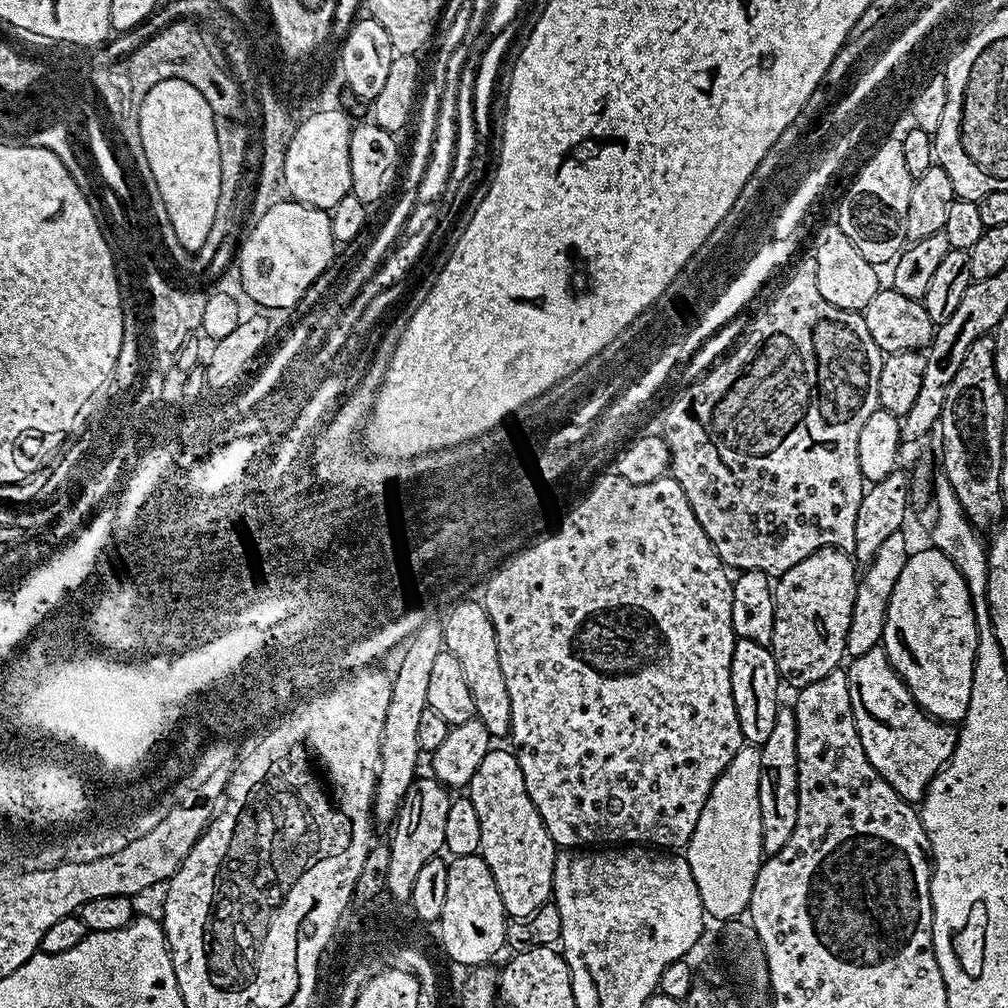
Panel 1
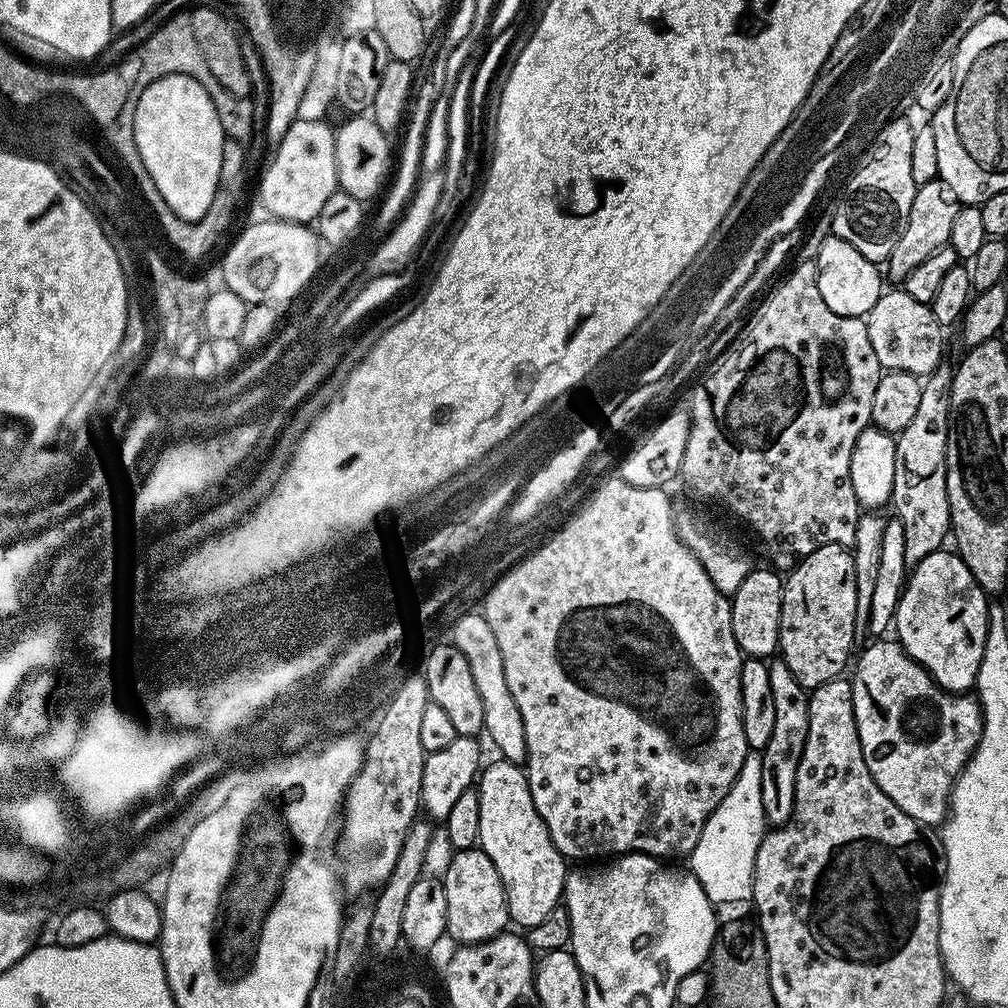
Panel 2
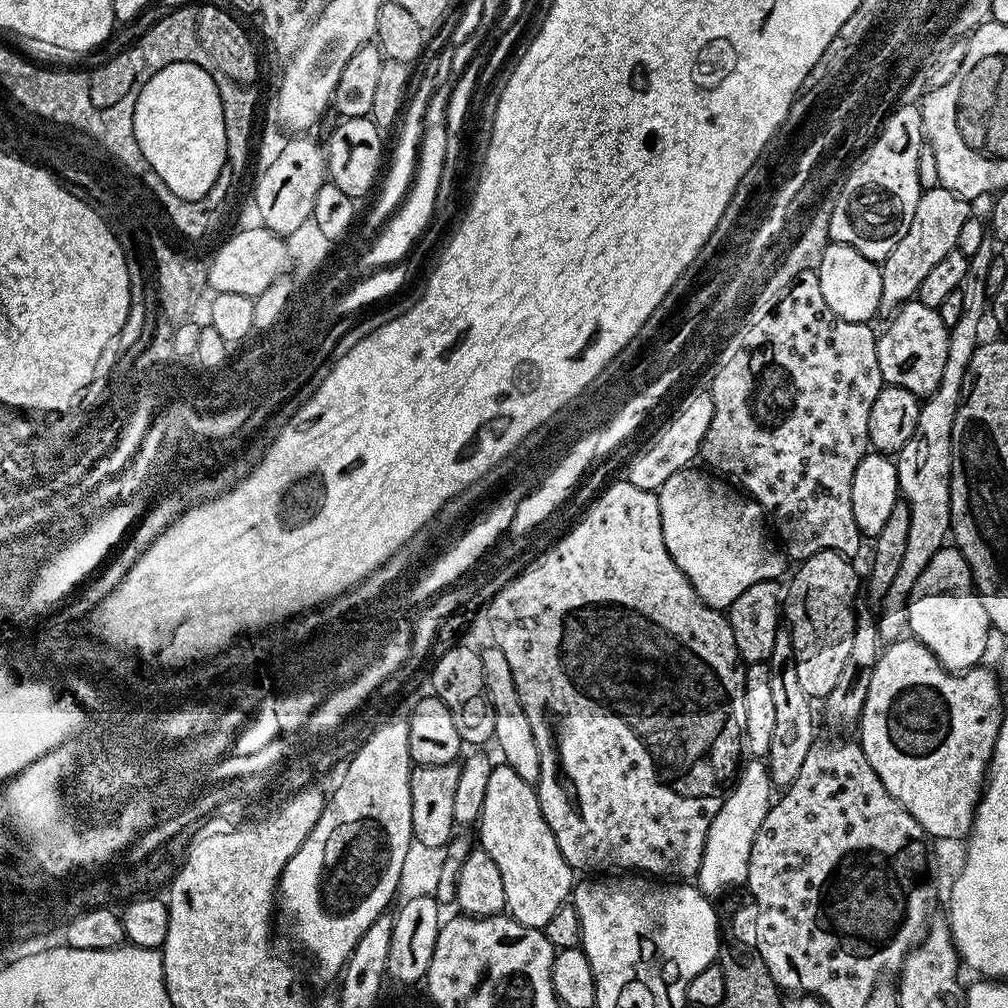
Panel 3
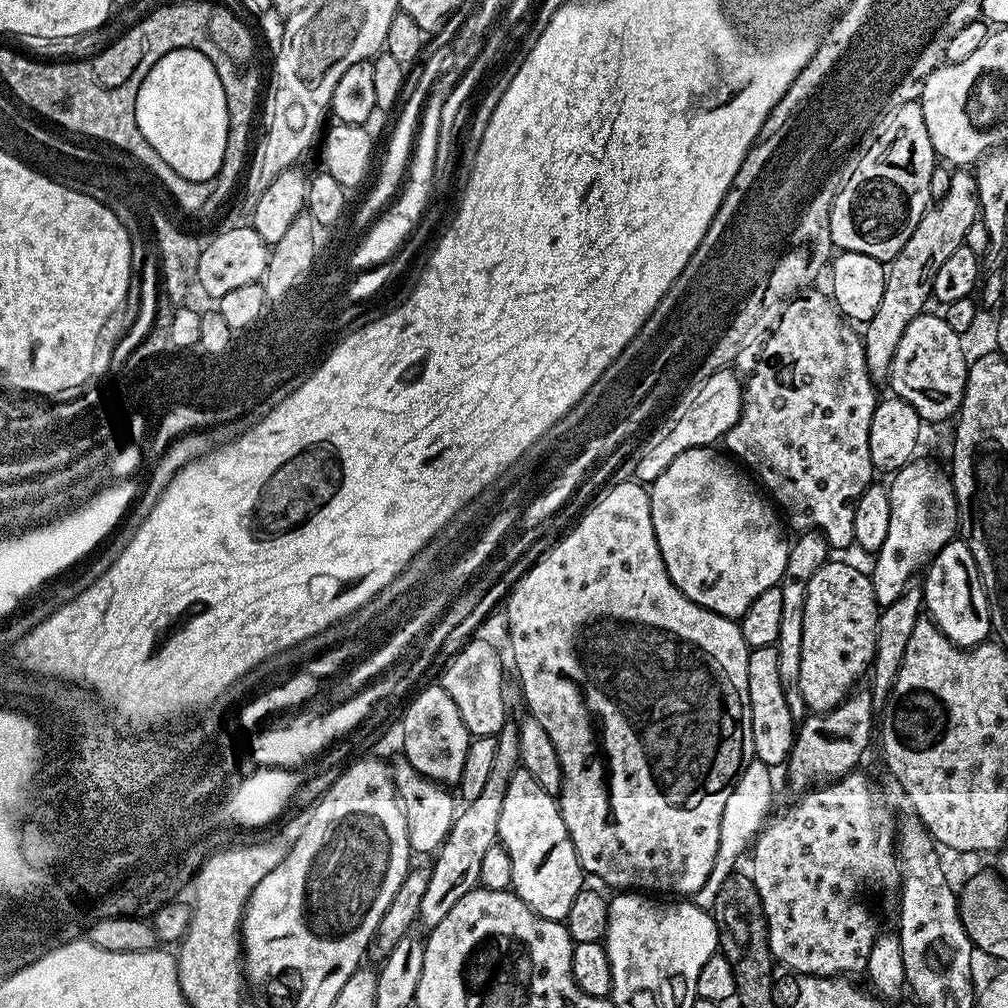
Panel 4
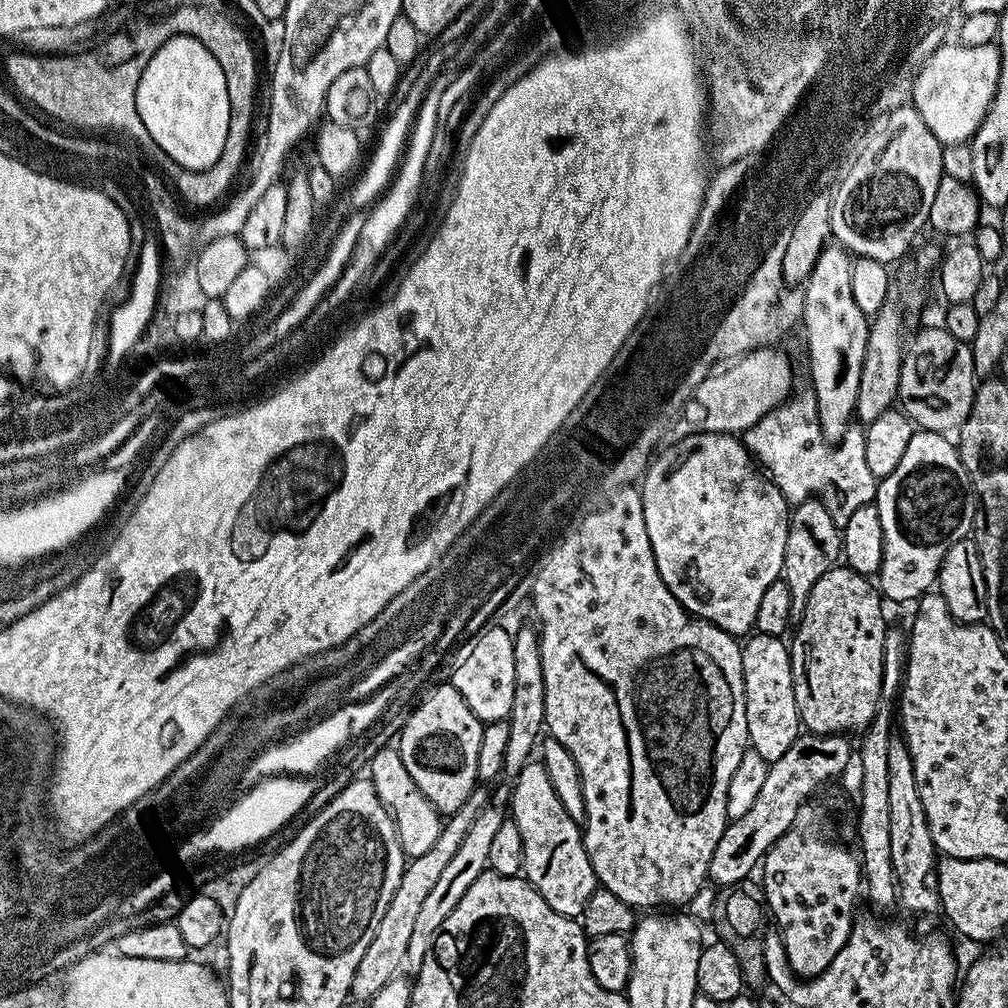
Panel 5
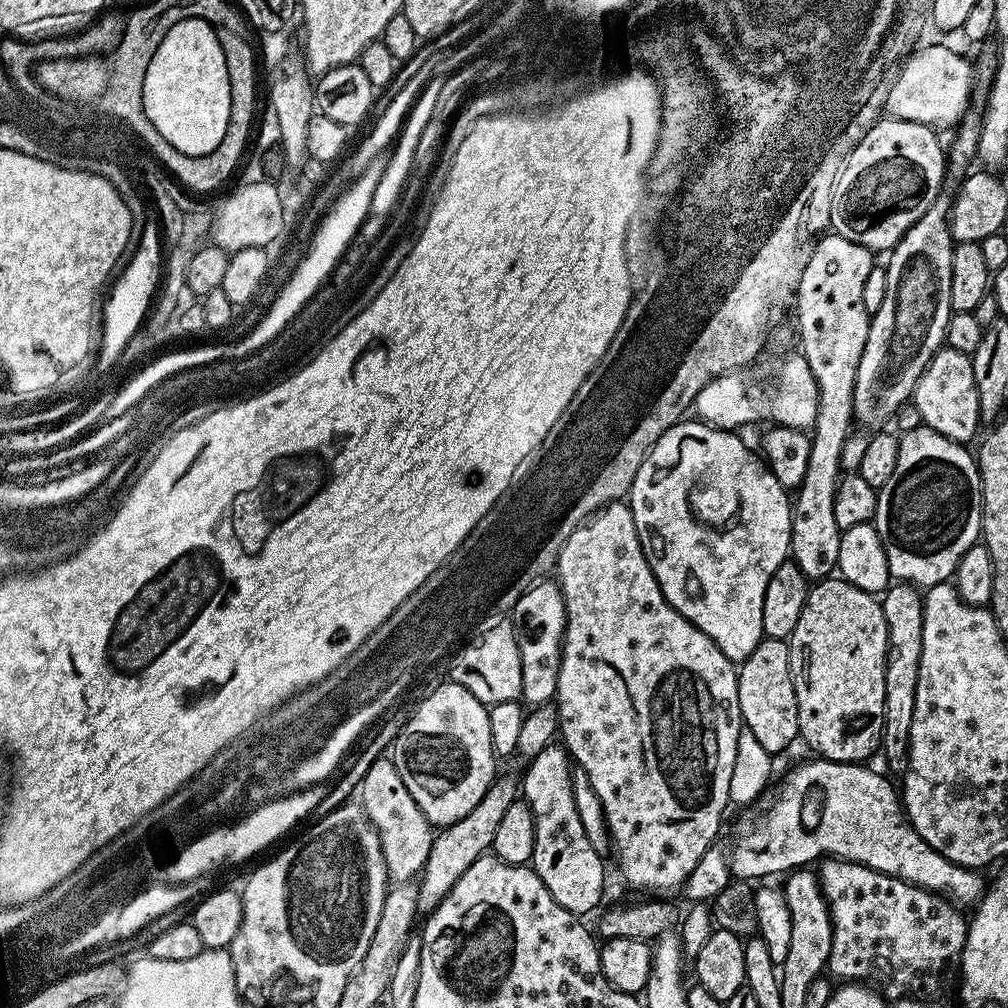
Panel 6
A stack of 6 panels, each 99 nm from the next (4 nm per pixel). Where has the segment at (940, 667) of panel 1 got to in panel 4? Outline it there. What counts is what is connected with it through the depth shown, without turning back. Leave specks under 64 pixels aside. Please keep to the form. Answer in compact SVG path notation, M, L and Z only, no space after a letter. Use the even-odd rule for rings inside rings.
M954 538L946 546L942 546L942 550L932 557L923 576L923 607L927 619L935 624L951 644L956 644L959 648L973 648L976 644L985 643L993 635L984 583L978 574L974 554L970 554L963 539Z

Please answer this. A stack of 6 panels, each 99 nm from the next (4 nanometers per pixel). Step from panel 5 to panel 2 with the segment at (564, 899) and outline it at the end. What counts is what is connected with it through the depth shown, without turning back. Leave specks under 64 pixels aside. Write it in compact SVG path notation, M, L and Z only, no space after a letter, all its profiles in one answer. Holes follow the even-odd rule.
M497 759L497 764L492 764L483 769L478 776L478 791L480 794L480 838L479 847L484 849L484 853L490 858L490 862L494 862L494 866L498 870L498 874L504 883L504 893L508 899L508 919L513 925L521 924L524 930L538 926L538 922L542 922L542 918L546 918L546 914L550 914L550 910L554 910L562 900L564 895L564 878L566 875L566 857L560 853L554 846L554 842L550 838L550 834L546 830L546 826L542 822L542 818L538 814L538 810L534 806L534 798L530 794L530 786L528 785L528 773L521 765L512 764L509 760Z

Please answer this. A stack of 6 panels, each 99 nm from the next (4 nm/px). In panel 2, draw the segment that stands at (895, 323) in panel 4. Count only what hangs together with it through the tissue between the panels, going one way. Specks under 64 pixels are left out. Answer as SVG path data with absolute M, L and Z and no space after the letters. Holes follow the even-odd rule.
M937 178L919 185L914 194L914 202L910 206L910 218L906 218L906 230L902 230L902 238L898 238L894 250L890 250L888 255L886 261L887 279L889 276L896 282L903 282L910 274L910 270L914 270L914 266L918 266L918 262L930 258L930 254L934 254L934 250L945 247L950 238L954 218L958 215L961 206L954 190L950 190L950 186L946 186L944 180Z

